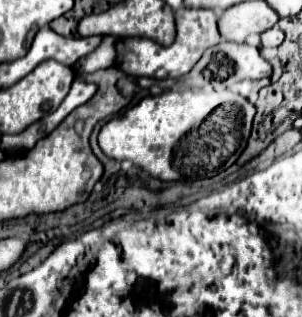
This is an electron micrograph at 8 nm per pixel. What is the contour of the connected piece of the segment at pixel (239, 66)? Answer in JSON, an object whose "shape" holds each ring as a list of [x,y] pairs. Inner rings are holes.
{"shape":[[[231,42],[225,56],[233,62],[233,80],[257,80],[271,76],[271,64],[259,56],[259,50],[255,46]]]}

